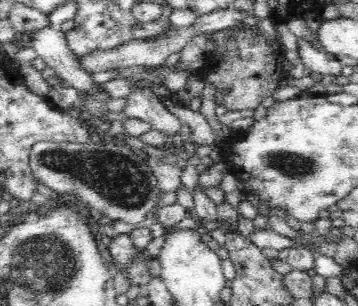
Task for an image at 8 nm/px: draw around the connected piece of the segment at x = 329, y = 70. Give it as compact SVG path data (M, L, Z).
M298 38L298 55L303 61L305 67L320 73L327 80L336 77L342 73L342 58L332 57L324 49L316 49L311 42Z

